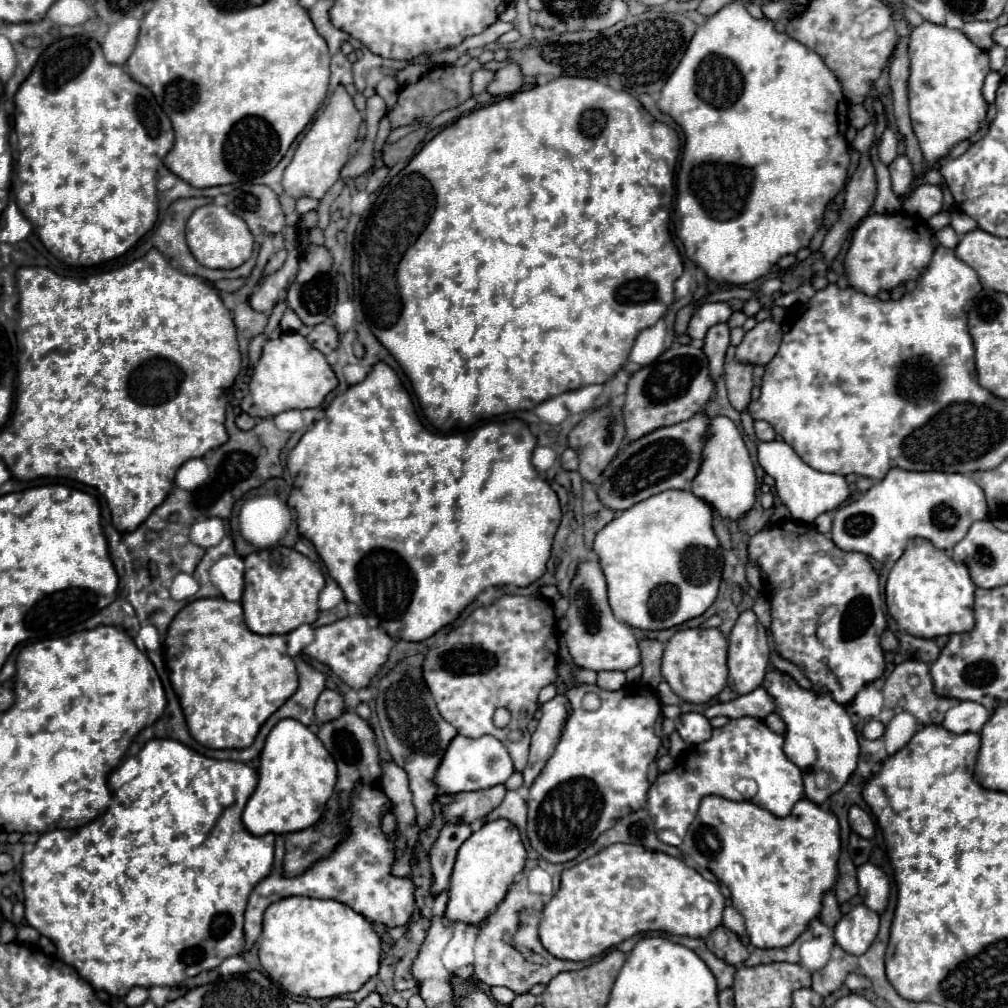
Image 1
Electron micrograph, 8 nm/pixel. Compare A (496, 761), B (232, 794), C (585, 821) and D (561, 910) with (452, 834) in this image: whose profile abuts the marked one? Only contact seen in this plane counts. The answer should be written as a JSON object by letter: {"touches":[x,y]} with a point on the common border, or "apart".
{"A":"apart","B":"apart","C":"apart","D":"apart"}

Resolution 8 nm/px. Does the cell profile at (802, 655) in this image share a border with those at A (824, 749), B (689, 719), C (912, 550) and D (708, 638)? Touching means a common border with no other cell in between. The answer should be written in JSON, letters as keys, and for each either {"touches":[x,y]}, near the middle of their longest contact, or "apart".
{"A":{"touches":[830,695]},"B":"apart","C":{"touches":[883,606]},"D":"apart"}

